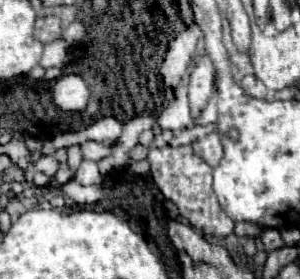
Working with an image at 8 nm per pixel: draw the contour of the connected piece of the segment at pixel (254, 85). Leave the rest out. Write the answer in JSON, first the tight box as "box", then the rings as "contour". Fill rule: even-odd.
{"box":[241,76,267,100],"contour":[[[245,76],[245,78],[241,80],[241,88],[243,88],[249,96],[259,98],[259,100],[267,96],[267,88],[265,88],[265,84],[261,84],[261,80],[257,80],[255,76]]]}

